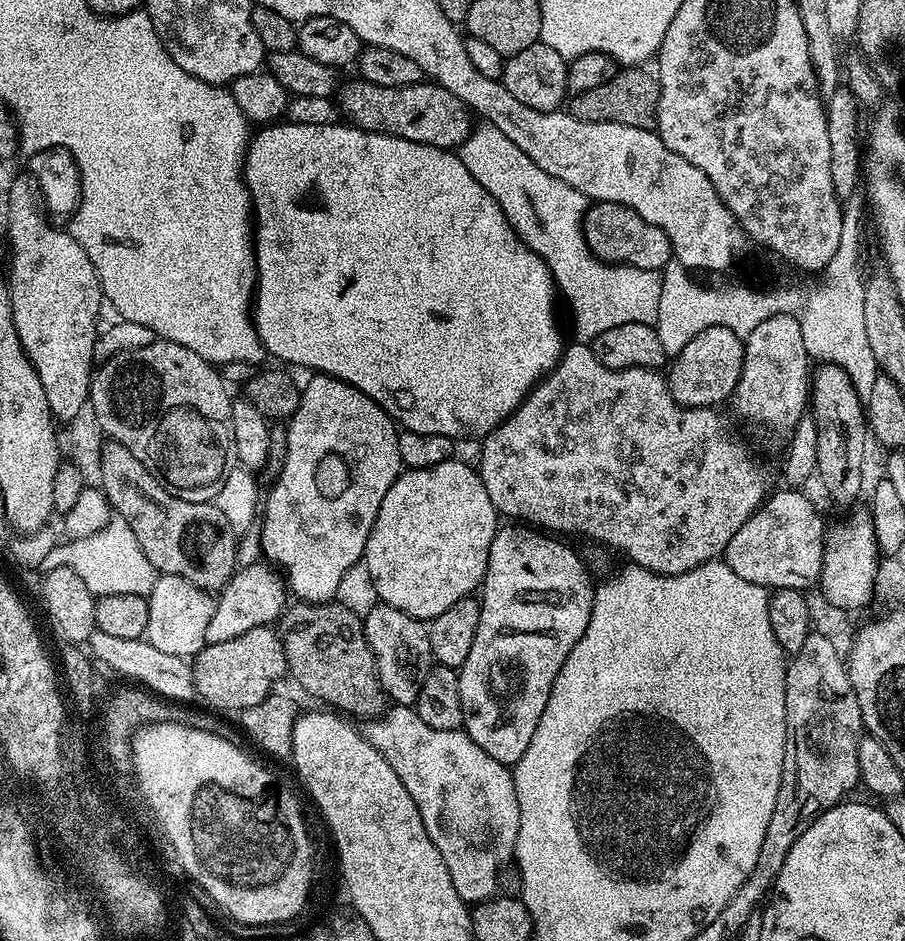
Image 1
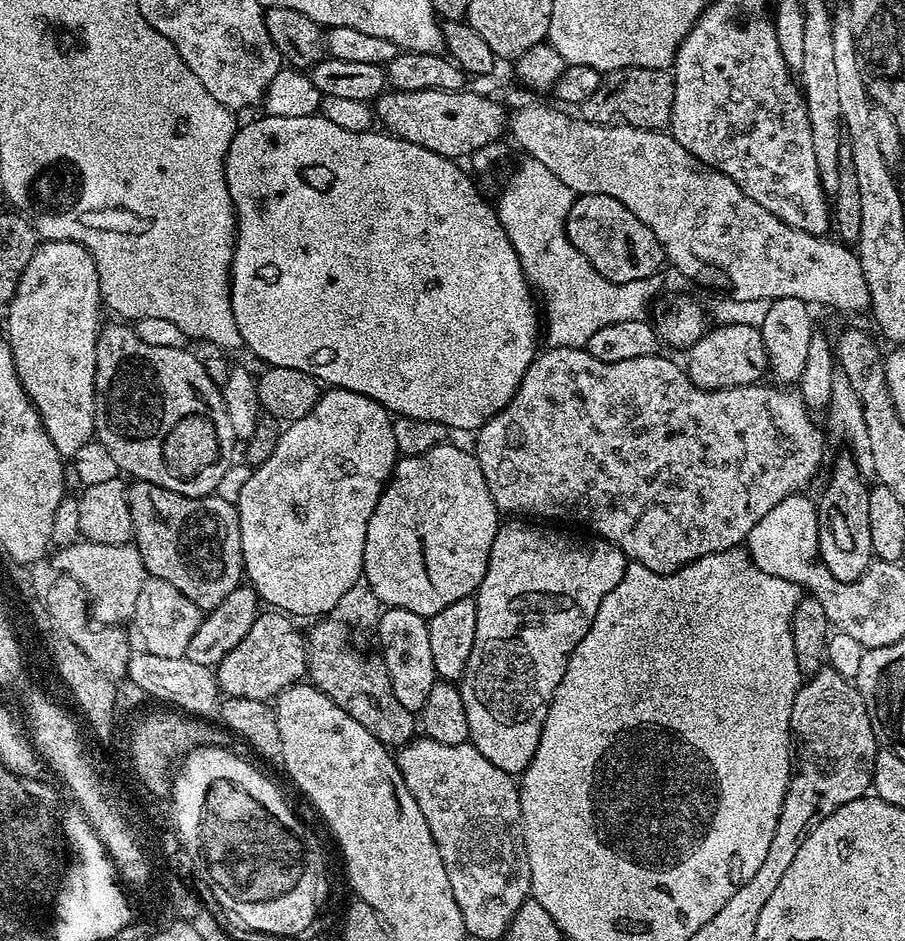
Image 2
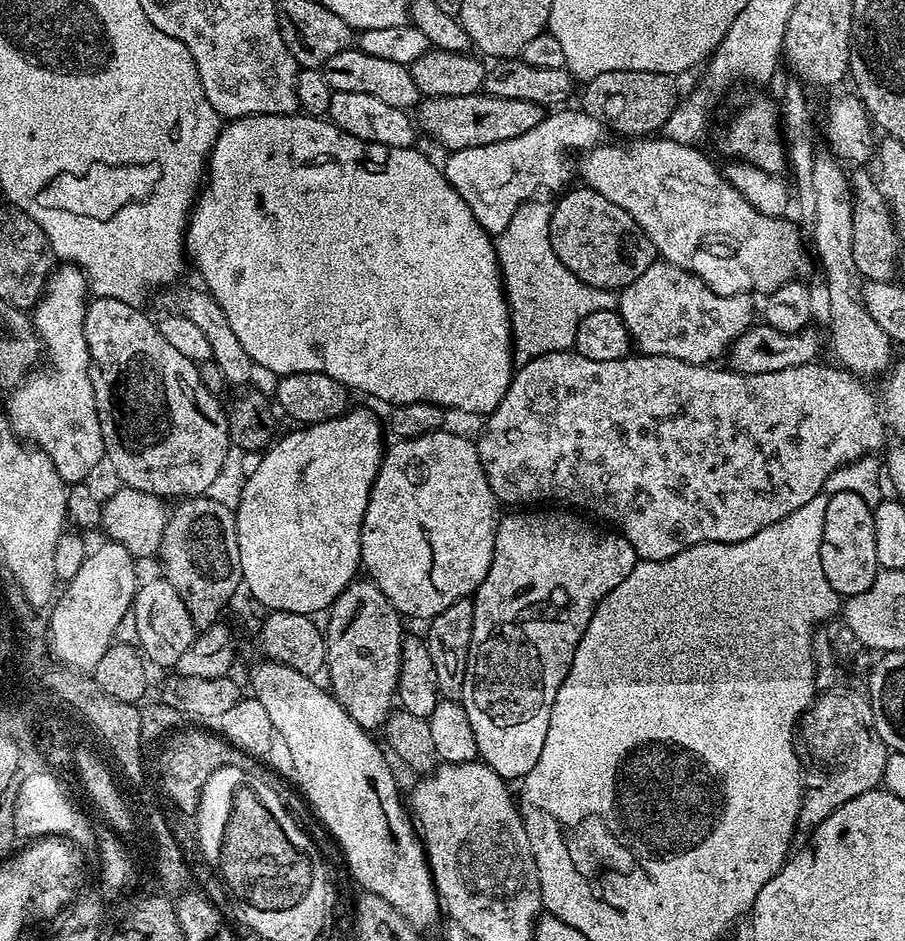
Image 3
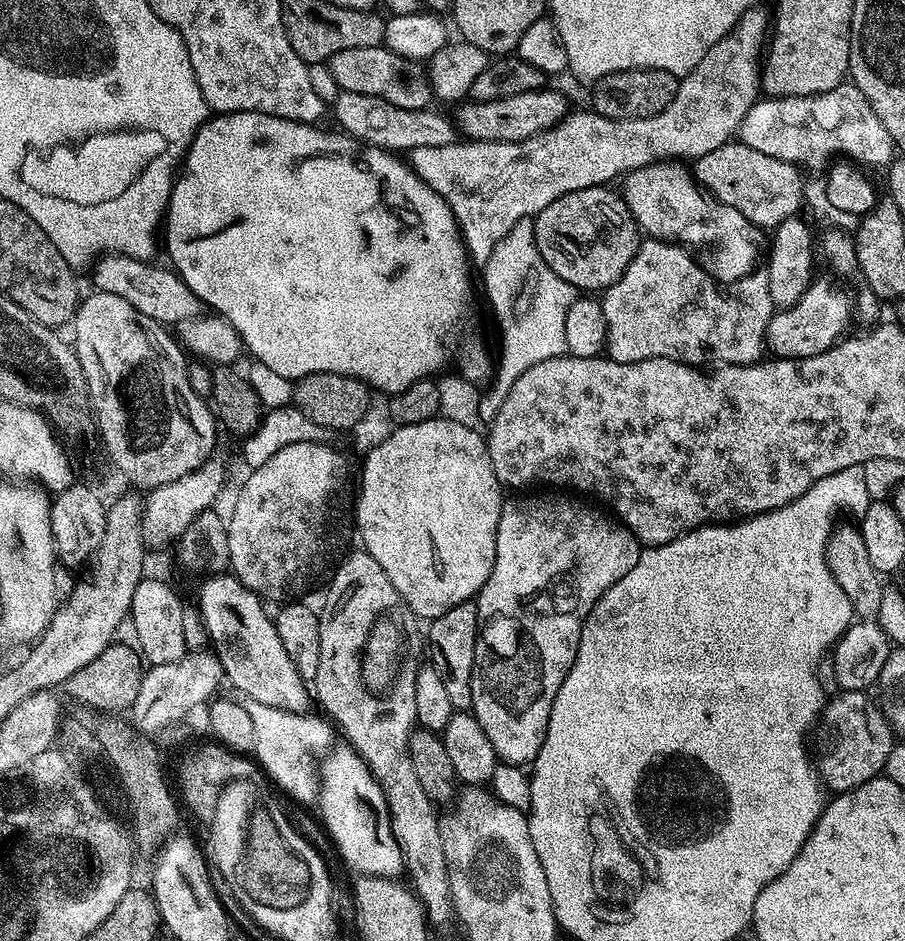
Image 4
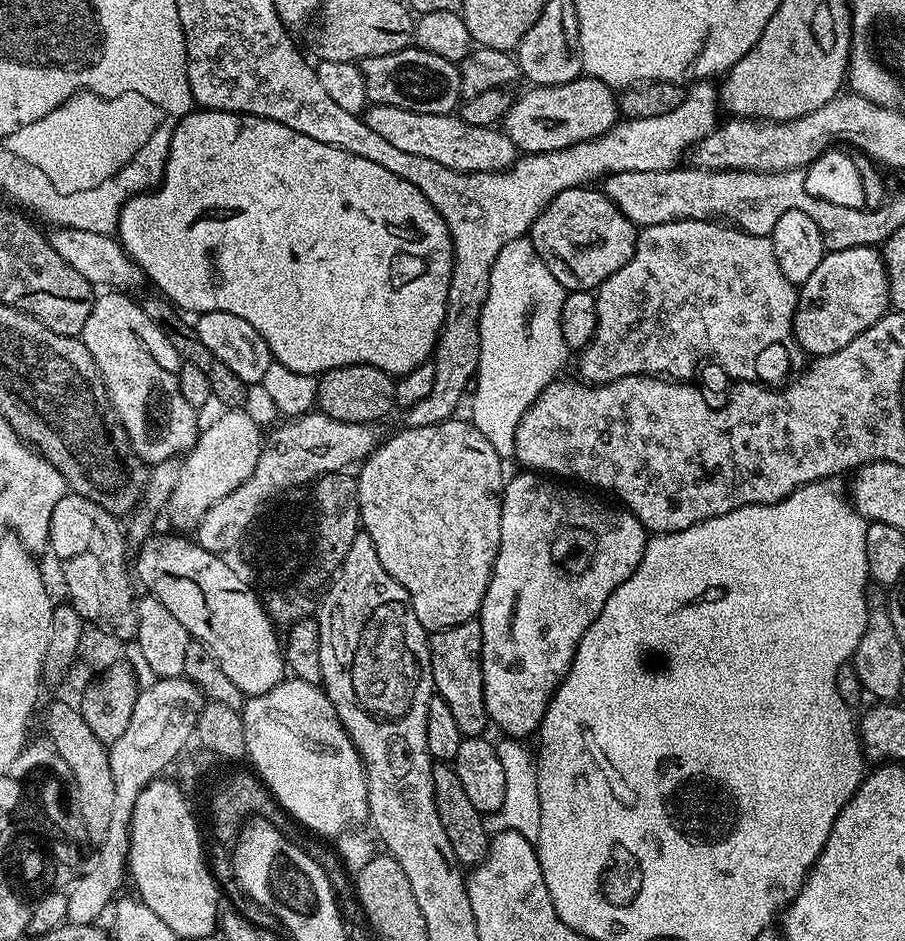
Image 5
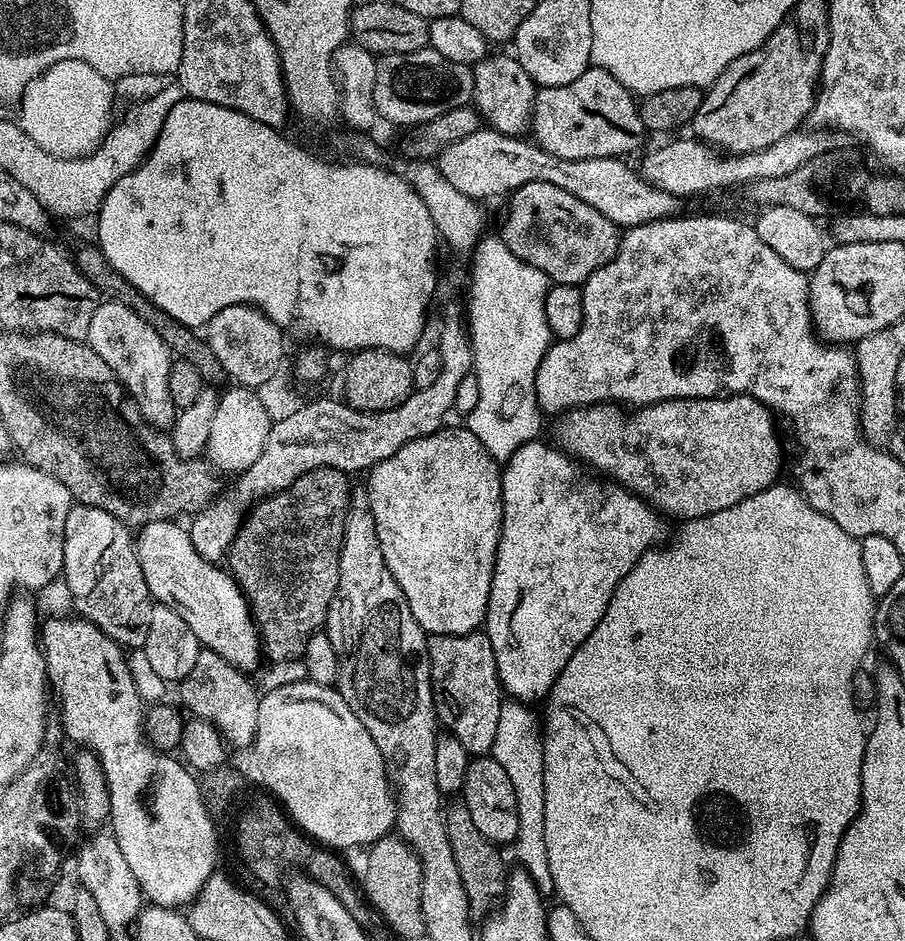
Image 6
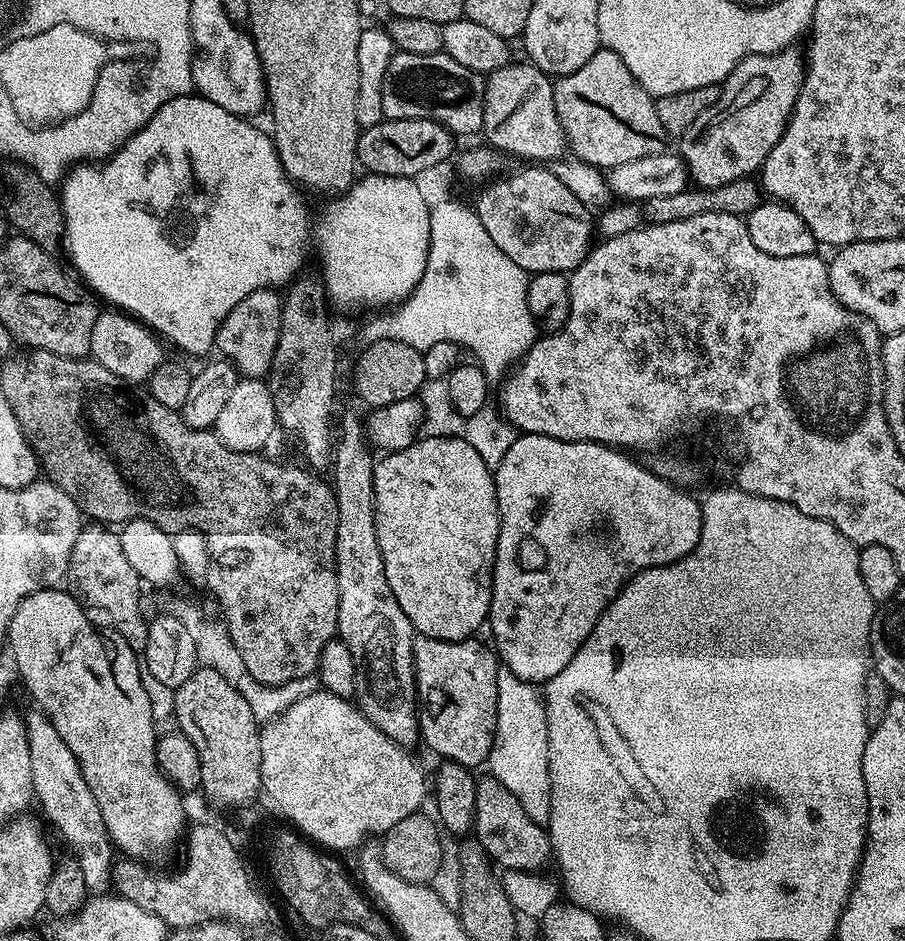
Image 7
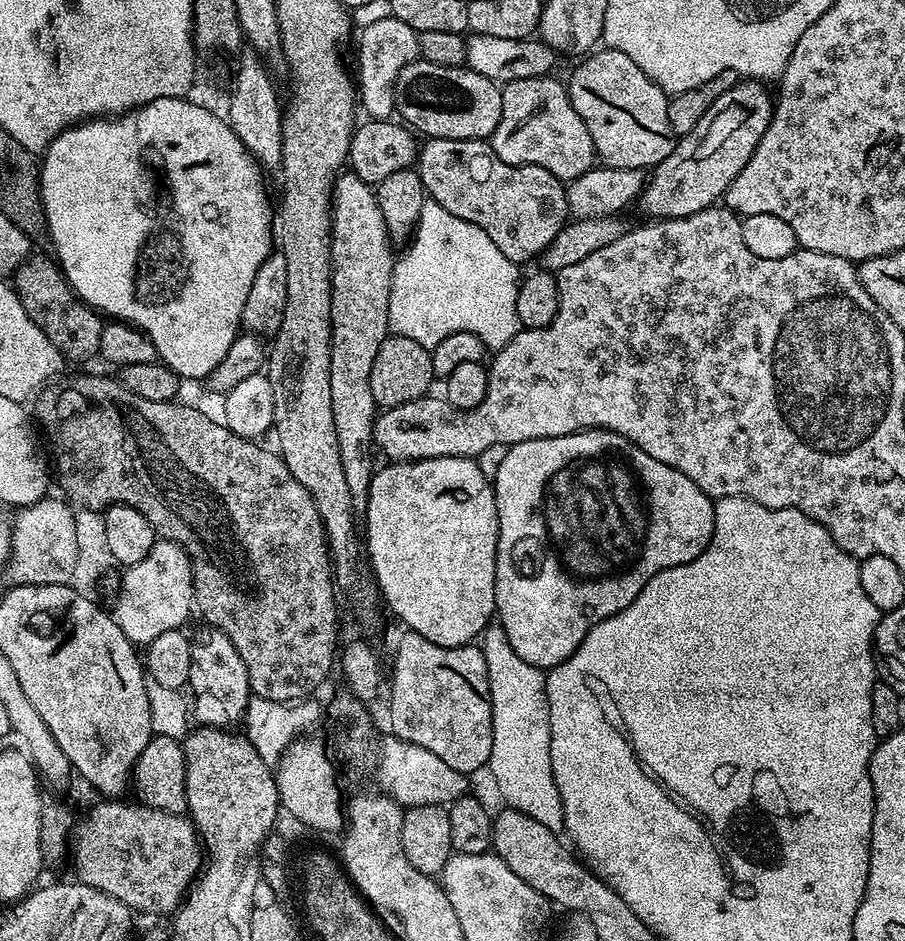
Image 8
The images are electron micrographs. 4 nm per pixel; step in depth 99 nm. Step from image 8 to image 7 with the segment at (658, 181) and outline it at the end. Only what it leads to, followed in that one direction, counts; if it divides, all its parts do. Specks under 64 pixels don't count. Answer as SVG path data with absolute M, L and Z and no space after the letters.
M793 46L780 52L747 56L745 60L738 62L738 66L734 66L734 70L724 80L718 102L714 102L714 106L710 106L710 110L701 114L694 126L690 126L690 130L679 137L678 152L684 157L691 183L696 188L726 186L735 180L751 177L763 168L764 159L770 154L770 150L774 150L778 138L782 138L784 127L792 116L794 102L798 102L798 94L802 90L806 60L801 49L800 52L798 49L799 47Z

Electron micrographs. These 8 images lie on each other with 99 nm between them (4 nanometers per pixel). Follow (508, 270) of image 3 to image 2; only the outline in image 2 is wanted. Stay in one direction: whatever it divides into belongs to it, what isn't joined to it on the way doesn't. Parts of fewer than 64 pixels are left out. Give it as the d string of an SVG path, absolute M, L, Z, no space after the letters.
M531 158L521 159L521 164L512 172L512 177L508 180L508 185L504 188L504 197L500 204L495 205L496 215L500 217L502 226L514 246L514 250L520 259L520 265L524 267L524 274L528 278L528 283L537 293L544 295L542 308L548 311L546 316L546 336L548 332L549 348L582 348L588 345L590 337L602 330L602 326L614 326L614 322L634 322L635 320L645 319L653 307L652 299L660 292L659 275L650 278L642 278L638 282L610 282L590 266L586 259L576 247L570 242L566 234L566 218L570 214L574 194L562 178L554 178L542 162Z

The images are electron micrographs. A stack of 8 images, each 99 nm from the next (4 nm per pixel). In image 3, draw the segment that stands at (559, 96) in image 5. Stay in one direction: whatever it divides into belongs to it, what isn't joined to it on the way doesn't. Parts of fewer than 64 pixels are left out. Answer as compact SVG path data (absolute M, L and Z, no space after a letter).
M487 94L463 96L462 98L442 98L429 96L421 99L418 105L418 128L421 133L433 136L448 152L466 150L474 146L490 146L494 142L506 142L510 138L518 138L518 134L526 134L526 130L534 130L538 122L543 120L546 112L543 107L534 102L522 102L518 98L496 97Z

